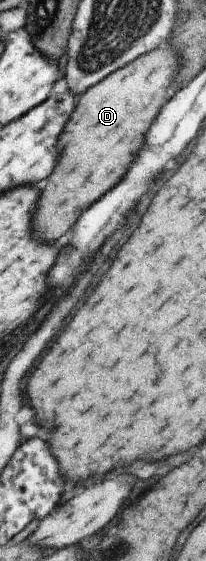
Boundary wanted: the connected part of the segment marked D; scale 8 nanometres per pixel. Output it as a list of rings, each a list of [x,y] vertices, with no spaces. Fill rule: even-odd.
[[[164,44],[161,49],[143,55],[143,59],[111,73],[80,96],[71,123],[67,123],[67,131],[63,131],[63,139],[59,139],[59,163],[41,193],[41,213],[37,209],[33,215],[35,239],[39,243],[55,243],[67,235],[79,215],[121,181],[147,132],[175,93],[173,85],[180,80],[179,69],[181,53],[170,44]]]

